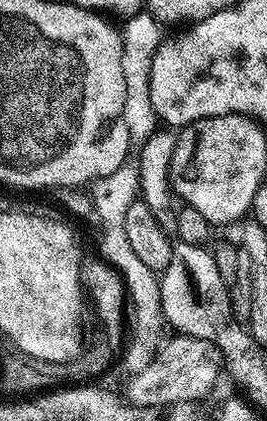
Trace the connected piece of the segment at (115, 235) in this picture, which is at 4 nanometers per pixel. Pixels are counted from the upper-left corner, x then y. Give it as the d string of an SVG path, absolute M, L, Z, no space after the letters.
M125 163L105 177L98 177L91 182L90 194L93 207L95 209L95 220L100 220L100 250L99 256L113 266L123 277L124 284L127 286L127 296L134 302L144 301L151 303L154 299L155 290L160 285L150 284L148 272L150 267L142 263L131 249L126 236L126 211L130 208L130 203L134 203L140 197L140 170L135 164Z

